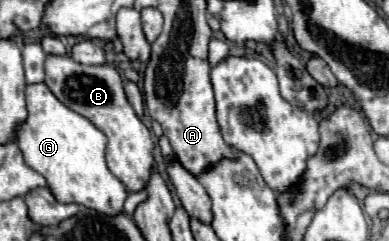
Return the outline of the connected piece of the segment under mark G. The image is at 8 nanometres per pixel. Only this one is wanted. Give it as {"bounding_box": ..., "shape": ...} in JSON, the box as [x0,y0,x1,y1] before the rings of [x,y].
{"bounding_box":[16,82,126,216],"shape":[[[44,82],[26,86],[26,108],[28,108],[28,118],[16,128],[16,144],[24,154],[24,162],[46,178],[48,188],[52,190],[56,200],[82,204],[86,208],[94,208],[96,212],[102,212],[108,216],[120,214],[122,204],[126,200],[126,186],[106,166],[106,160],[104,160],[106,136],[90,120],[66,108]]]}

